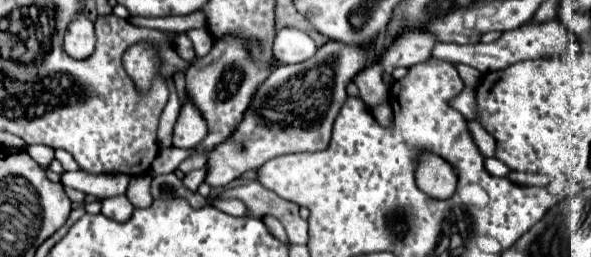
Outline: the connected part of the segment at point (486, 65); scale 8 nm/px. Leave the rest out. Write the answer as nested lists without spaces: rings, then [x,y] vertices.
[[[551,19],[551,21],[527,21],[517,29],[501,33],[501,37],[493,43],[477,43],[477,45],[455,45],[455,43],[437,43],[437,49],[433,49],[433,57],[441,57],[443,61],[453,61],[453,63],[465,63],[475,67],[481,73],[489,71],[499,71],[505,69],[513,63],[525,61],[525,59],[545,59],[553,55],[561,55],[561,45],[563,39],[569,37],[569,31],[561,19]]]

